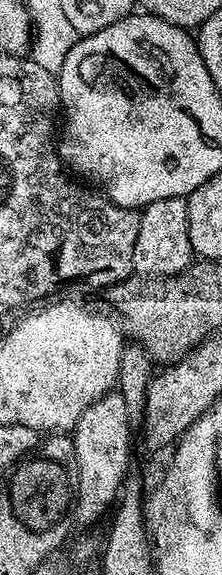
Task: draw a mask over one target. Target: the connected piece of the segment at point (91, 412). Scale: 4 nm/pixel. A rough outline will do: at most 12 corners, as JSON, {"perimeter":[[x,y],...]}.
{"perimeter":[[99,397],[71,435],[78,524],[118,502],[130,474],[127,401]]}

